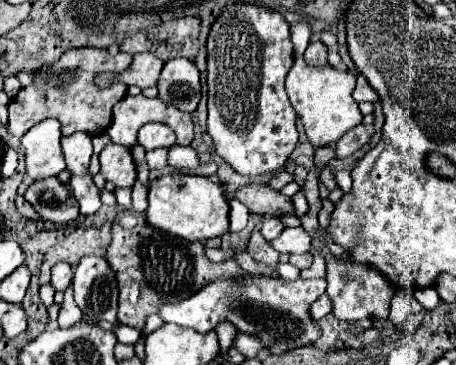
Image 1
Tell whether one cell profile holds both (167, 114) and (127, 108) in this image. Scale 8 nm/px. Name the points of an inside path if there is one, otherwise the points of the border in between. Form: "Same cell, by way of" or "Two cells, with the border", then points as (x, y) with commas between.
Same cell, by way of (135, 117)

